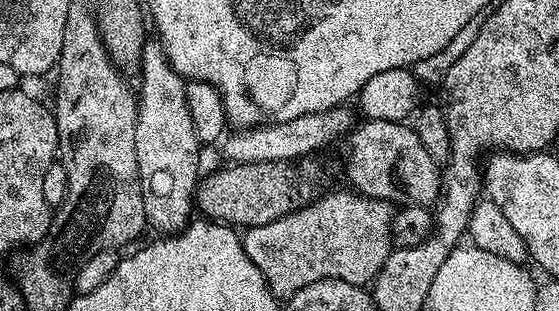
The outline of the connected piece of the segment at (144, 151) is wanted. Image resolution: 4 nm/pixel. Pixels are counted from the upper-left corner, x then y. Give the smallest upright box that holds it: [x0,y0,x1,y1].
[135,40,203,235]

